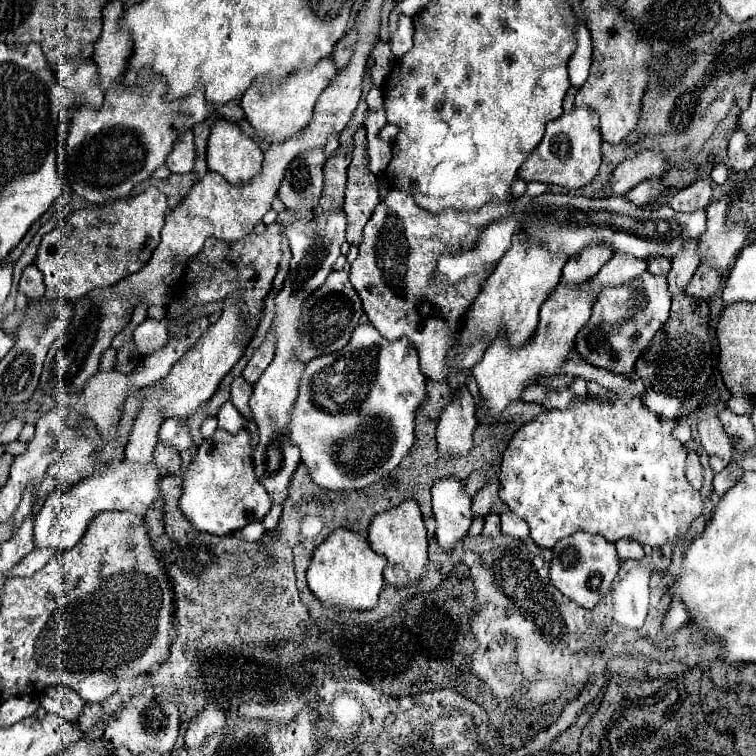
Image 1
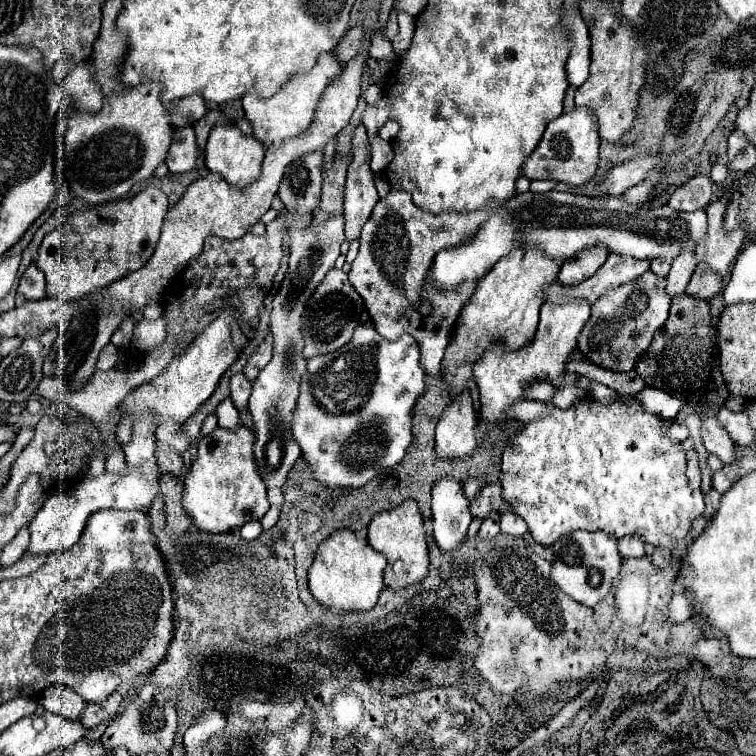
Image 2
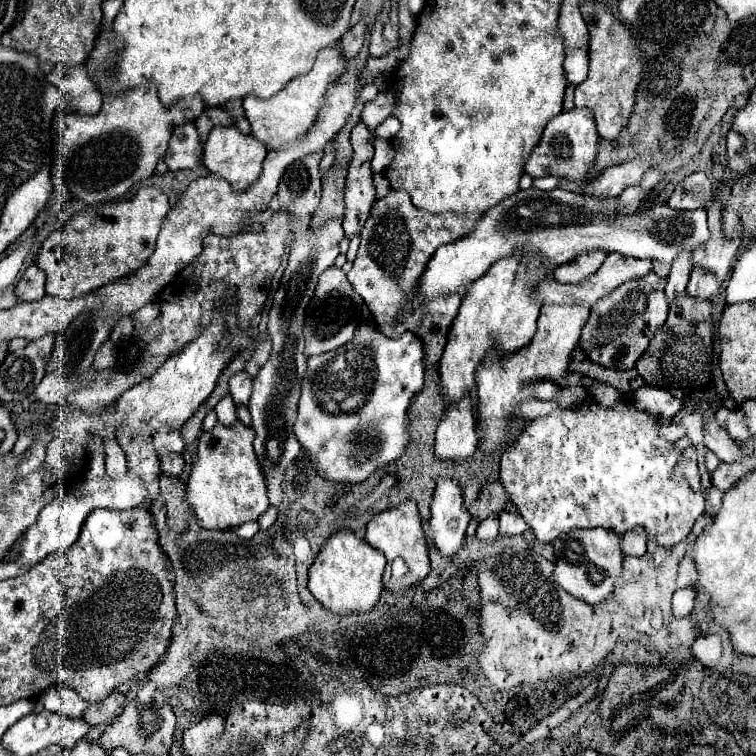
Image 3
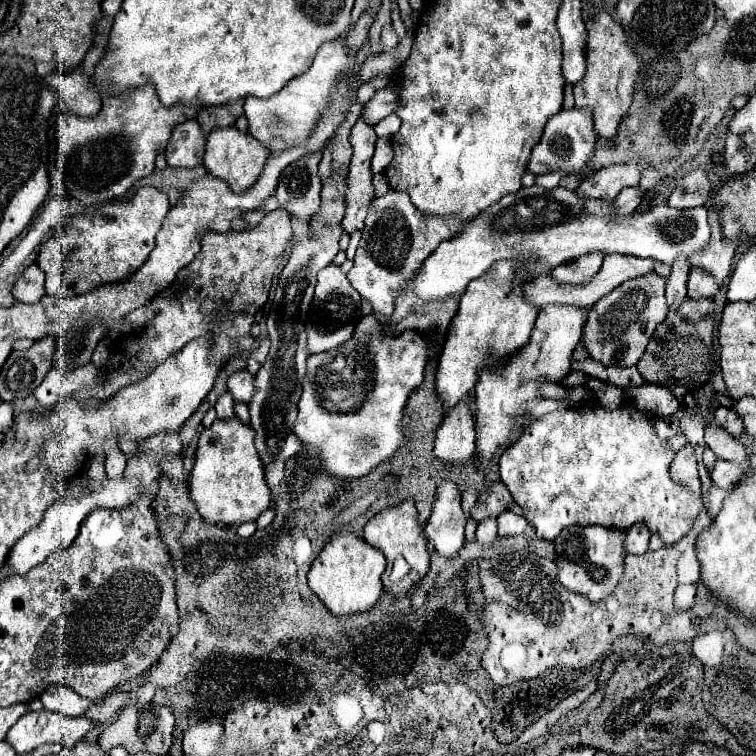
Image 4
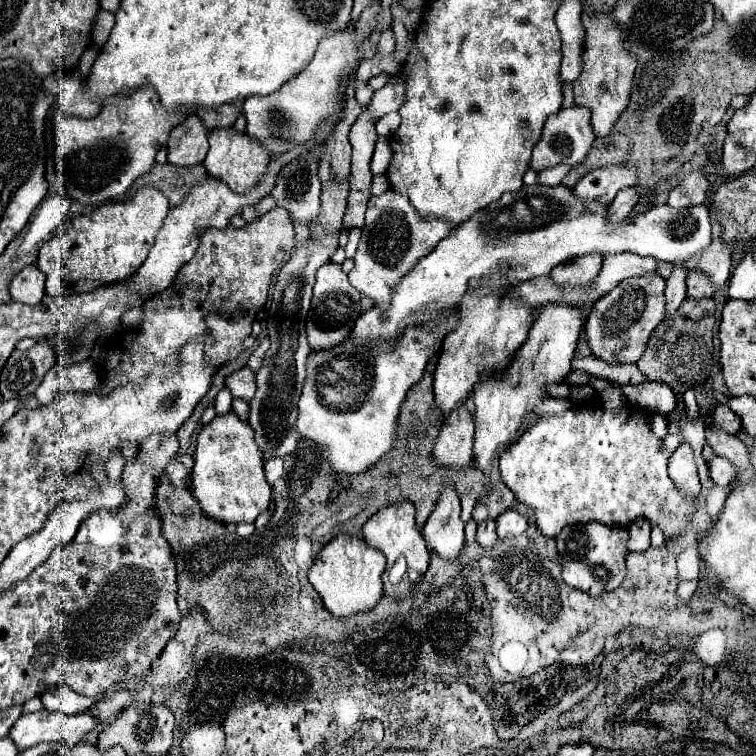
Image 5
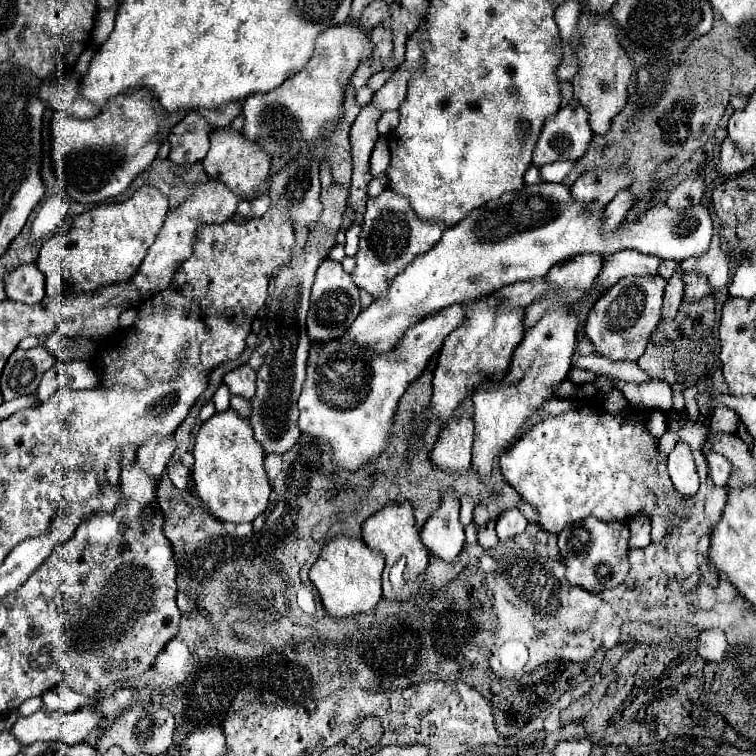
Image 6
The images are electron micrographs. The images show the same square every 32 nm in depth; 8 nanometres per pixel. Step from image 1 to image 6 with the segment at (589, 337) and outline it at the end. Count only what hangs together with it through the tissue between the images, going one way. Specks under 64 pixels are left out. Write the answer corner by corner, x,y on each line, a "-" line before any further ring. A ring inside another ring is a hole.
662,276
646,278
624,278
612,286
588,314
584,332
590,338
594,352
610,360
630,360
636,362
648,344
650,334
662,320
662,296
666,280

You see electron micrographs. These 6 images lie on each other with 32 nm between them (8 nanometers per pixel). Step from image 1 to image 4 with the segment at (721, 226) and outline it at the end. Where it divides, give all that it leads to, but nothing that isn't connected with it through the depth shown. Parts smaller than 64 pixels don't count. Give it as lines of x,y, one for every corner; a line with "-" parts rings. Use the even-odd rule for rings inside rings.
710,208
708,214
710,214
708,222
712,226
712,238
710,238
708,246
700,252
700,256
692,258
692,264
710,272
718,280
718,284
722,284
730,274
732,258
738,248
738,240
722,238
720,222
718,222
718,208

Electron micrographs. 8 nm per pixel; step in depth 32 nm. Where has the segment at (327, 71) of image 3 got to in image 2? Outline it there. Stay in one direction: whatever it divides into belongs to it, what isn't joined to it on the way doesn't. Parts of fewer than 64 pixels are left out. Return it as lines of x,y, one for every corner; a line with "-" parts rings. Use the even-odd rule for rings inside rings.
332,52
322,54
316,62
316,66
310,72
300,72
298,76
292,76
274,96
270,98
262,98
256,92
248,92
242,98
242,108
246,112
246,118
250,120
252,128
254,128
254,136
270,146
282,140
290,140
294,136
298,136
300,132
304,132
312,118
314,118
314,108
324,92
324,88
342,72
342,66
338,64
338,60
334,58

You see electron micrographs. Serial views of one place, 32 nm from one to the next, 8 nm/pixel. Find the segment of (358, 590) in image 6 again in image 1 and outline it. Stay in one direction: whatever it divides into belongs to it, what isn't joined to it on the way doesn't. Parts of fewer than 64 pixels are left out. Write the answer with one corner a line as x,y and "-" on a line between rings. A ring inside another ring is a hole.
338,528
314,550
306,576
310,590
318,600
352,610
372,610
378,604
378,596
384,588
384,568
384,556
376,554
364,536
346,528

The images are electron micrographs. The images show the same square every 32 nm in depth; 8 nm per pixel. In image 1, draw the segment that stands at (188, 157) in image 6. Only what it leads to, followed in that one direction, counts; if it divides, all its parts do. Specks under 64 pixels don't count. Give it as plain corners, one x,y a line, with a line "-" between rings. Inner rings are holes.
186,132
178,138
178,142
174,144
174,150
168,154
166,158
166,166
174,172
174,174
186,174
192,172
194,168
194,140
192,140
192,132

